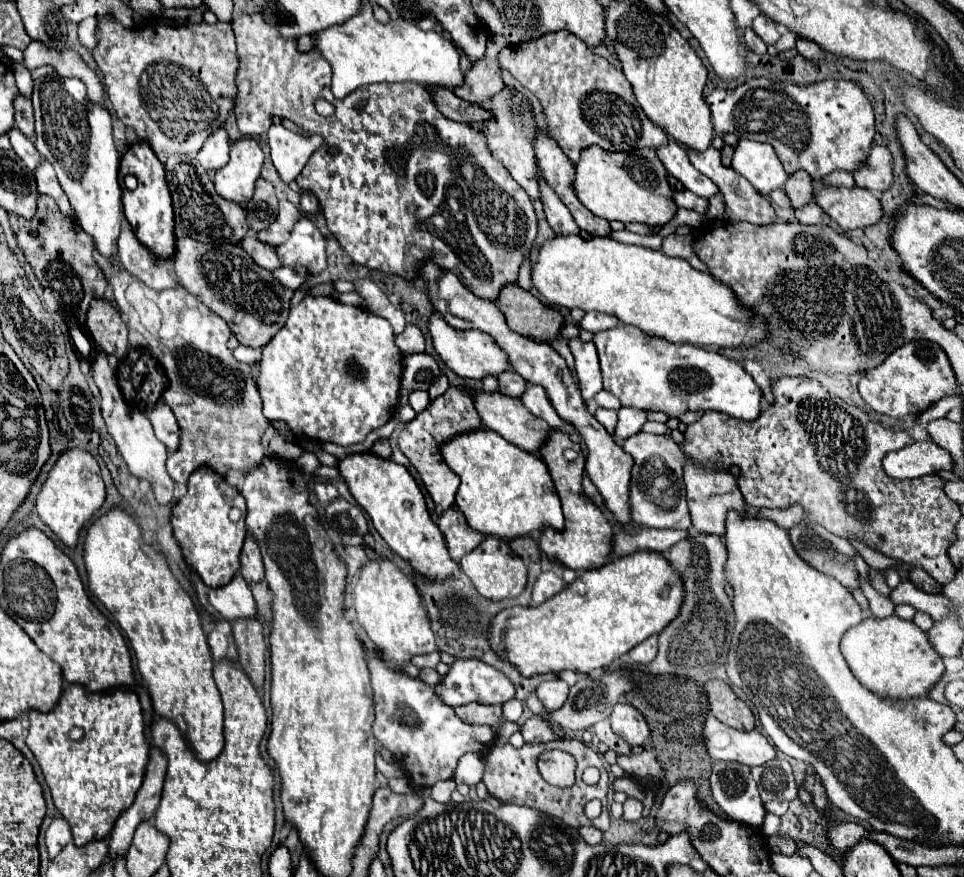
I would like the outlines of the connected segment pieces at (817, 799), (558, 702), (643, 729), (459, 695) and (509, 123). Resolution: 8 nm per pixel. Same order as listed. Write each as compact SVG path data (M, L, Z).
M816 774L808 776L806 782L804 782L804 790L808 790L814 798L814 804L818 810L824 810L828 806L828 798L826 798L826 792L824 792L824 786L820 782L820 778Z
M554 678L554 680L548 680L548 682L542 682L536 690L538 698L542 700L542 704L548 708L548 710L556 710L556 708L562 708L564 702L568 700L568 692L570 692L570 686L560 680L560 678Z
M616 704L610 716L612 730L632 746L642 746L650 740L650 728L644 716L630 704Z
M456 660L450 666L450 672L446 674L446 678L434 686L438 696L442 698L442 702L446 702L448 706L462 706L462 704L470 704L470 702L478 702L478 704L504 704L508 700L514 698L514 684L496 668L480 662L480 660Z
M504 88L504 92L500 92L492 98L490 112L494 114L494 120L488 120L486 124L482 124L482 132L488 138L492 156L504 164L504 168L528 192L528 196L532 200L540 200L540 190L538 190L540 174L538 174L536 158L534 158L534 120L530 118L530 114L524 108L522 108L522 112L508 110L508 104L510 104L510 92Z

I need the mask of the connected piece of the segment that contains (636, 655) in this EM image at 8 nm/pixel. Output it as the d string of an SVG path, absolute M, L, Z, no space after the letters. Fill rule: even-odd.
M650 636L648 640L644 640L644 642L640 642L638 646L634 646L634 648L628 652L628 656L630 656L634 662L638 662L638 664L648 664L648 662L654 660L656 652L658 652L658 638L656 638L656 636Z

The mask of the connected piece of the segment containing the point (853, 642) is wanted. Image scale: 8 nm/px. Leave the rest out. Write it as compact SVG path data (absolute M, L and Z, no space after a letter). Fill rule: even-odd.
M898 616L866 618L850 628L842 638L842 654L858 682L888 700L924 696L944 672L944 662L932 648L926 632L922 632L914 622Z

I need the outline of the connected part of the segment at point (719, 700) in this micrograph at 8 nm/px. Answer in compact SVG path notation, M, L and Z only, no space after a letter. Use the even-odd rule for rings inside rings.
M708 680L706 694L710 700L712 714L730 728L736 730L752 730L754 728L754 714L752 710L730 690L726 682Z

